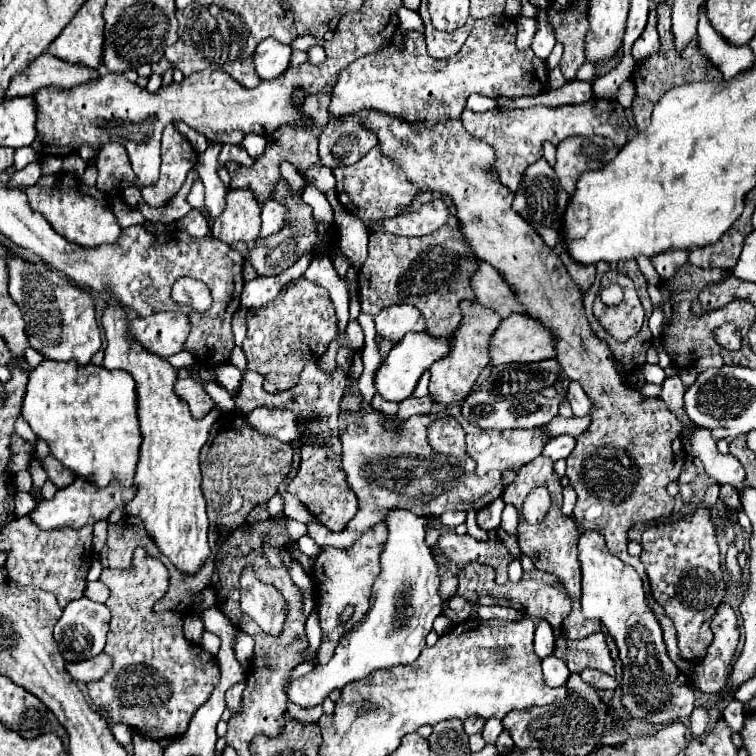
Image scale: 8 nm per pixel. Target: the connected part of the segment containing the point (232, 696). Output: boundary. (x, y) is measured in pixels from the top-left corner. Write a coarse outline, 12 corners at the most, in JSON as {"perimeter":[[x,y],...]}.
{"perimeter":[[244,684],[228,690],[226,706],[232,714],[242,712]]}

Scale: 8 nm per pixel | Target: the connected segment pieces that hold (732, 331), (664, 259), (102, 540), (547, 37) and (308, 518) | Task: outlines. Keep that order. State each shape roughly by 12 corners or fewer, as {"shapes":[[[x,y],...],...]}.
{"shapes":[[[722,324],[714,332],[722,348],[740,350],[742,336],[734,324]],[[670,250],[652,256],[662,280],[688,262],[690,250]],[[106,520],[94,524],[94,548],[96,554],[106,544]],[[548,12],[536,16],[538,30],[532,40],[532,50],[546,60],[556,44],[554,28]],[[292,494],[284,496],[284,514],[298,522],[312,522],[314,516]]]}

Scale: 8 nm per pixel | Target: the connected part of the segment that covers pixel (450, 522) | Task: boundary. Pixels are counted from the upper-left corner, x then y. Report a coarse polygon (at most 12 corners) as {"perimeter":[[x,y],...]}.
{"perimeter":[[449,510],[440,516],[448,527],[465,523],[468,511]]}

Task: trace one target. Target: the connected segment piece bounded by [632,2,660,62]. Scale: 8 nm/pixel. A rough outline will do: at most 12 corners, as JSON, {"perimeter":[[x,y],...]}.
{"perimeter":[[656,2],[642,36],[632,46],[634,60],[644,60],[660,48]]}

